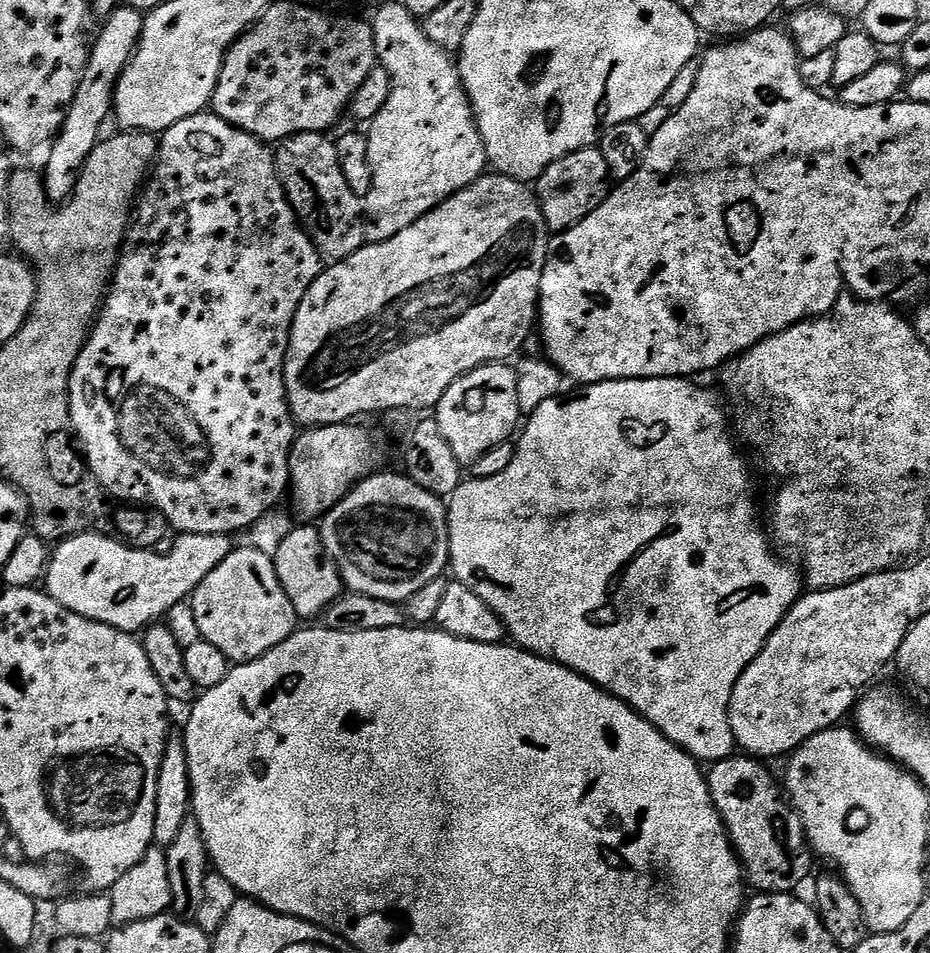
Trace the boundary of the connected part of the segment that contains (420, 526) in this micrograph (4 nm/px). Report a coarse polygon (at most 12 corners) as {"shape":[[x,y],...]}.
{"shape":[[377,471],[322,518],[324,544],[407,602],[445,575],[448,509]]}

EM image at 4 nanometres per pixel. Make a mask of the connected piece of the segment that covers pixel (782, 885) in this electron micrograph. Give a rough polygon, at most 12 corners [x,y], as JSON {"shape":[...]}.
{"shape":[[747,754],[715,761],[708,793],[751,887],[811,874],[804,820]]}

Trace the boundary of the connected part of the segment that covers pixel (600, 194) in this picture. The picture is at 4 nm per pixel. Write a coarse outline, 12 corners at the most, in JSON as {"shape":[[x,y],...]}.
{"shape":[[596,146],[554,162],[534,184],[552,234],[607,198]]}

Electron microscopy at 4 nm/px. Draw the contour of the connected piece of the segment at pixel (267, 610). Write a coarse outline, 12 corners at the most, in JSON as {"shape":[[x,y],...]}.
{"shape":[[237,547],[190,597],[199,639],[233,665],[298,628],[276,573]]}

